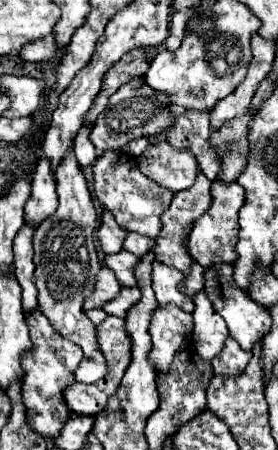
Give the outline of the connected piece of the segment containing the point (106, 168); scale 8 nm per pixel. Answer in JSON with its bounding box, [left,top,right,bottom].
[93,152,175,238]

